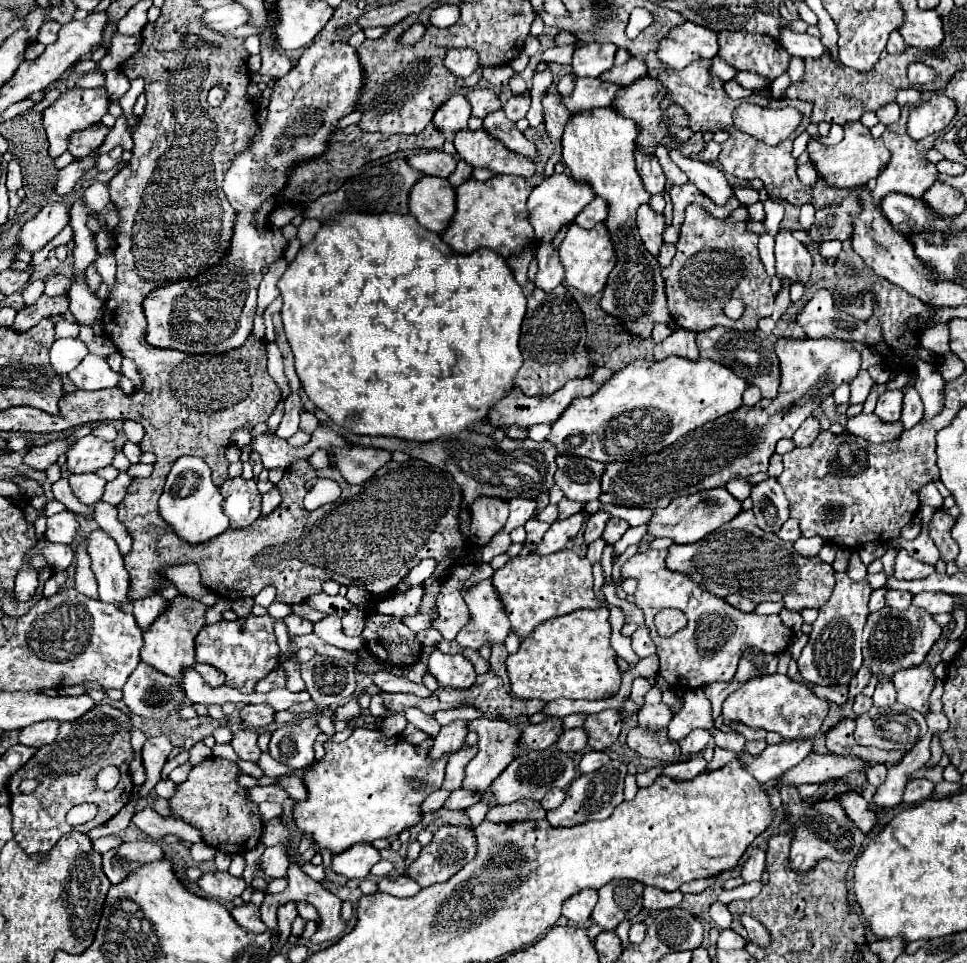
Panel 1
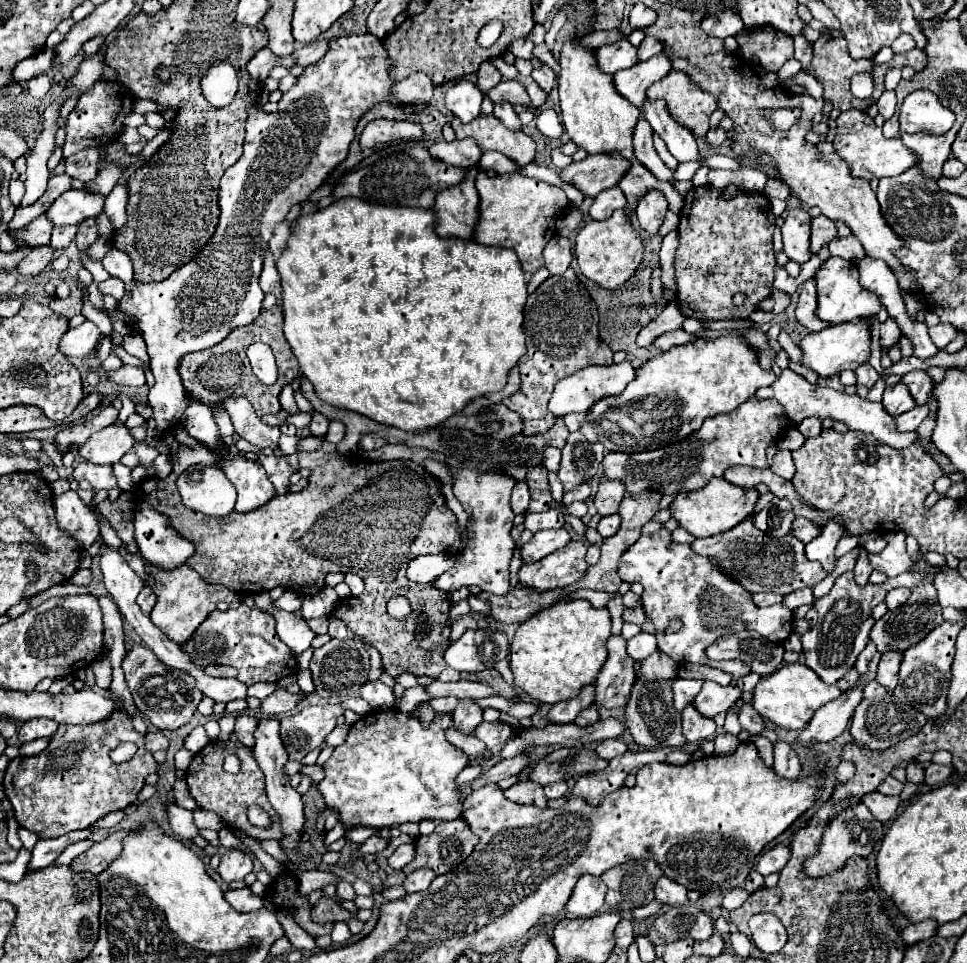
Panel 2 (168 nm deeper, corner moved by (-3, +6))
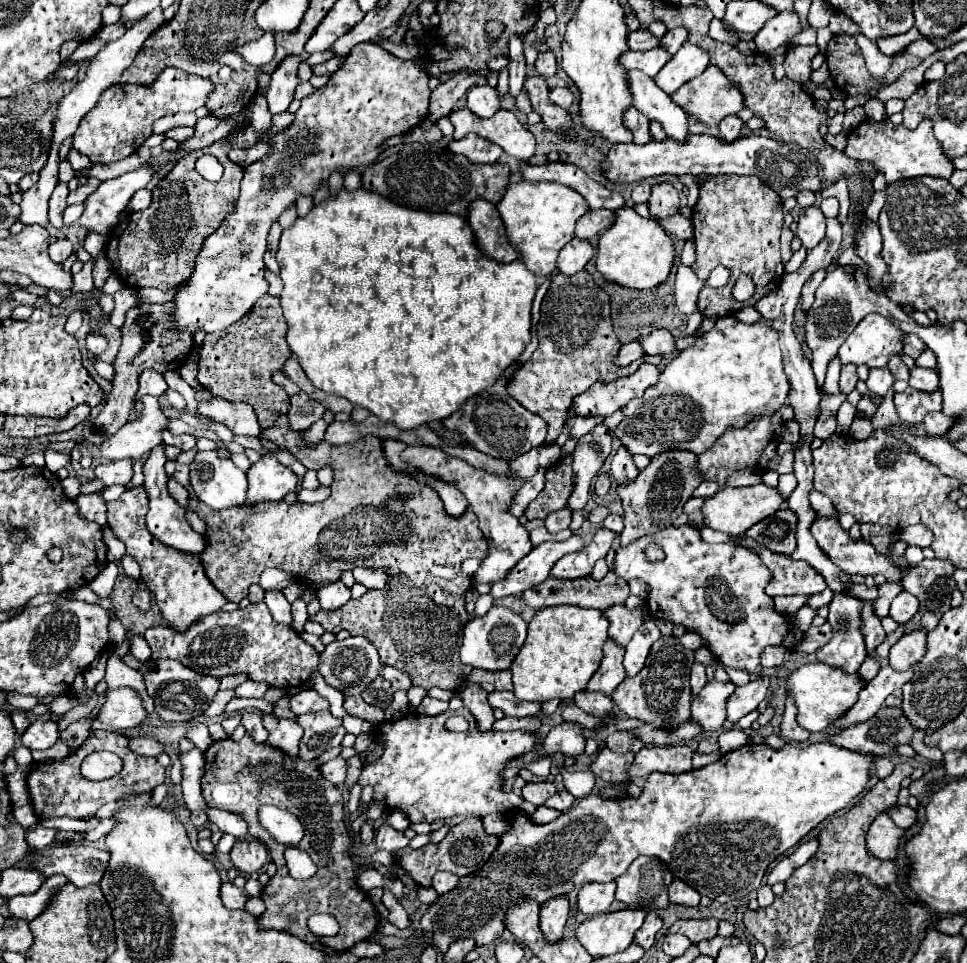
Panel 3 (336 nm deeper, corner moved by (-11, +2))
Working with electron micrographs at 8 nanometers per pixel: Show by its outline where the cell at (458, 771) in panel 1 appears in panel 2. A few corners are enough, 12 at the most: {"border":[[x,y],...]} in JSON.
{"border":[[483,721],[475,733],[489,749],[505,745],[513,729],[505,721]]}

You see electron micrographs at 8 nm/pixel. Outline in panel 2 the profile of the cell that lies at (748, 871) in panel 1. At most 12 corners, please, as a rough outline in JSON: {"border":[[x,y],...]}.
{"border":[[775,845],[759,857],[755,871],[779,873],[791,857],[791,847]]}

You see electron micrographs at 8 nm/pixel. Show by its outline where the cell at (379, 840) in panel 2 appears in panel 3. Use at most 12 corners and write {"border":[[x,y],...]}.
{"border":[[385,823],[377,829],[375,845],[395,853],[409,839]]}

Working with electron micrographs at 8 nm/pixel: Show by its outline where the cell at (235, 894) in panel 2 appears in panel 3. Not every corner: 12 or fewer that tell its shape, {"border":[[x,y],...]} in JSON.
{"border":[[227,881],[221,899],[227,909],[245,909],[249,895]]}

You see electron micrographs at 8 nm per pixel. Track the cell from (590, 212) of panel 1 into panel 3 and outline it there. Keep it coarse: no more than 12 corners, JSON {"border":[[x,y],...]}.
{"border":[[635,185],[631,193],[633,203],[647,203],[651,187]]}

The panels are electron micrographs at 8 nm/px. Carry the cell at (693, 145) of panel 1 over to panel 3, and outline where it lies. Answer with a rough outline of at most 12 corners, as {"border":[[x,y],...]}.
{"border":[[709,65],[671,99],[689,117],[717,127],[743,97]]}

